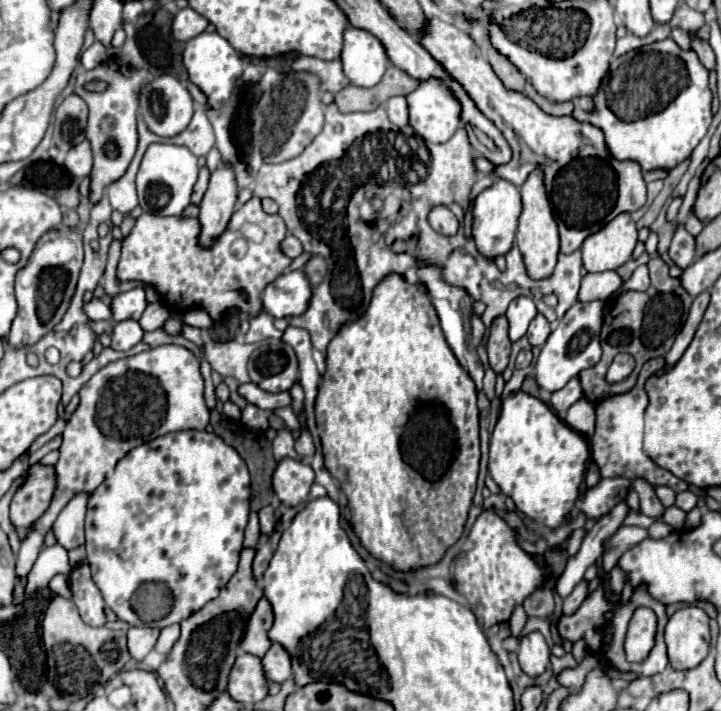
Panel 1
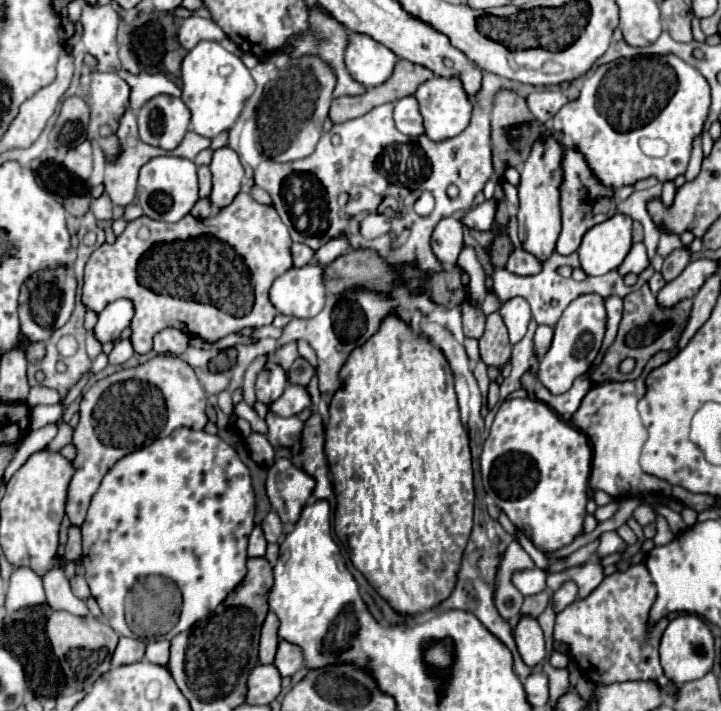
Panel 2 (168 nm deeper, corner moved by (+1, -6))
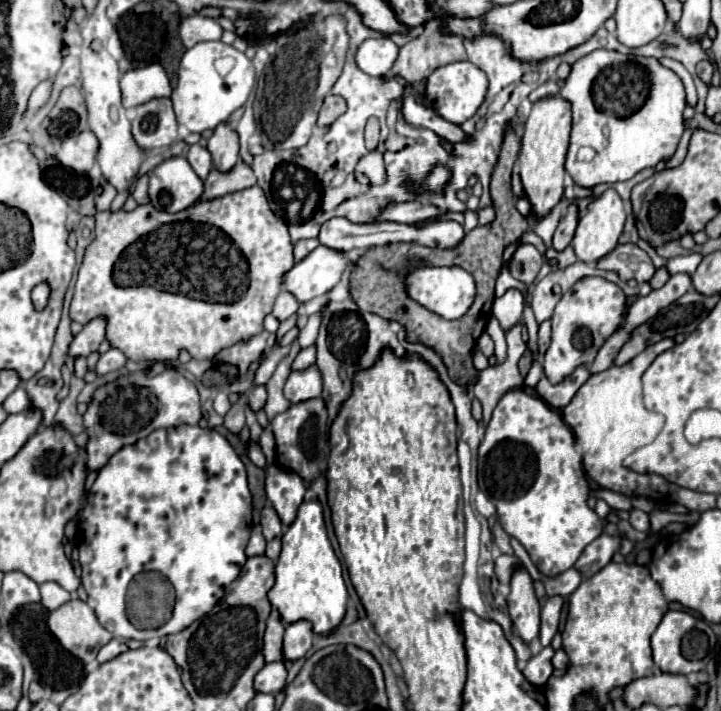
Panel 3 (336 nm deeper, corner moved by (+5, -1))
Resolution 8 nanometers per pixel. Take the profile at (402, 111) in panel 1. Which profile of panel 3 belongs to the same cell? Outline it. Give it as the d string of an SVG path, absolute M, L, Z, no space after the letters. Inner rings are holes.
M405 85L405 91L401 95L401 115L403 115L405 123L409 123L413 127L431 129L431 131L435 131L437 135L445 137L451 143L457 143L465 137L463 131L459 131L459 125L447 123L445 119L435 115L435 111L431 111L431 107L419 103L415 99L415 93L413 93L411 85Z

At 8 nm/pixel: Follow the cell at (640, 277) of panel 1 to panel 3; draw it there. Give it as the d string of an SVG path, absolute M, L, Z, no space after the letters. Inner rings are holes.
M581 365L581 367L577 367L567 379L563 379L563 381L557 383L557 385L551 385L545 377L541 377L539 383L537 383L537 387L535 387L535 393L537 393L545 403L549 403L551 407L563 409L563 407L569 405L569 401L573 399L573 395L579 391L579 387L581 387L589 377L591 377L591 371L589 371L585 365Z

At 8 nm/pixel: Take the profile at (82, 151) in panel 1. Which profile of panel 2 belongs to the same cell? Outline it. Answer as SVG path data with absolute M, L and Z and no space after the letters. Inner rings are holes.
M85 140L77 148L71 148L65 156L65 166L79 178L89 178L93 168L93 154L91 154L91 142Z

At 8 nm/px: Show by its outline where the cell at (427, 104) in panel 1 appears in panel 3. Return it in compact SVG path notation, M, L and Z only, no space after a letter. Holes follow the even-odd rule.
M457 61L457 63L449 63L449 65L443 65L443 67L435 69L427 77L423 97L429 99L429 105L445 121L449 121L449 123L463 123L463 121L467 121L467 119L471 119L475 115L475 111L483 103L485 91L487 91L487 77L483 75L483 71L479 71L469 61Z

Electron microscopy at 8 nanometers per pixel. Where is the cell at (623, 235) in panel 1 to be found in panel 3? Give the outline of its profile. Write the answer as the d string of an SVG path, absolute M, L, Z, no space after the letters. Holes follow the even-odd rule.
M607 189L599 199L595 199L589 205L589 211L579 219L575 239L571 241L577 259L581 259L583 263L597 263L599 259L609 255L619 243L619 237L623 233L623 225L625 225L623 201L621 201L621 197L617 195L615 189Z

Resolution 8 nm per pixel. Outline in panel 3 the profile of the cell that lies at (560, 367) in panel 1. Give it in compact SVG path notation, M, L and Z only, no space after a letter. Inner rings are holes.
M603 277L581 279L561 297L551 317L553 335L543 361L543 371L553 385L561 383L579 365L589 365L595 359L601 345L619 329L625 313L625 301L625 293Z

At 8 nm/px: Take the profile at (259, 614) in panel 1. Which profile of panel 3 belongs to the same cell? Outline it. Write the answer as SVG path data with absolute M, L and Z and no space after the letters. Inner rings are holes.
M273 609L269 615L269 621L267 621L265 635L263 635L263 657L267 663L283 659L283 655L281 655L283 631L285 631L285 625L281 621L281 615L279 615L279 611Z

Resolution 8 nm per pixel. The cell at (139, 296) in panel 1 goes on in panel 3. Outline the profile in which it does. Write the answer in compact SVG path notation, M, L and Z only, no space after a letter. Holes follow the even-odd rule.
M95 317L93 321L89 321L79 335L75 335L71 347L69 347L69 355L79 357L79 355L89 355L91 351L97 351L101 341L105 339L105 327L107 321L105 317Z

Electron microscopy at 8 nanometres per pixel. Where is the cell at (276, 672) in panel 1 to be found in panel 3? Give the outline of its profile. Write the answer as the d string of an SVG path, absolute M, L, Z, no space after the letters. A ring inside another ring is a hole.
M307 621L287 625L285 637L283 637L283 661L301 659L313 645L313 637L315 635L311 631L311 623Z

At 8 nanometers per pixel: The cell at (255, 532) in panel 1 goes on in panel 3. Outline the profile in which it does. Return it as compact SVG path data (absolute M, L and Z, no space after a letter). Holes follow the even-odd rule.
M254 525L252 527L251 536L249 543L247 543L245 553L247 553L247 557L253 557L253 555L263 555L263 553L265 553L265 539L263 539L261 525Z

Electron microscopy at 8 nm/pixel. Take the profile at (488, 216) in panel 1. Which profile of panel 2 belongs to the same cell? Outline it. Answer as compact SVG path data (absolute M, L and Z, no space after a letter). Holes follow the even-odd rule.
M485 200L483 204L467 210L461 216L461 224L467 228L477 228L477 230L491 230L495 224L495 210L497 210L497 200Z

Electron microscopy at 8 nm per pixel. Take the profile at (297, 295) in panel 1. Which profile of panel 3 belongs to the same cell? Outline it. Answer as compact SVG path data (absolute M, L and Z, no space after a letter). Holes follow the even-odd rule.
M319 245L285 273L283 285L299 303L305 303L331 291L341 281L345 267L347 261L341 251Z

